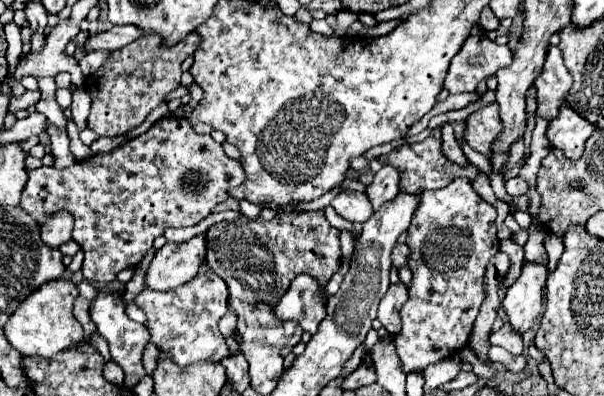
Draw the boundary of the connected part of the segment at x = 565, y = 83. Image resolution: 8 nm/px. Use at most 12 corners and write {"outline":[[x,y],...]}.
{"outline":[[550,47],[534,87],[542,119],[558,117],[572,77]]}

